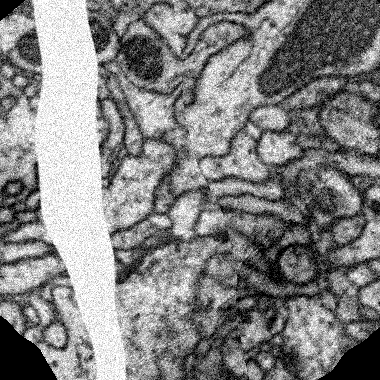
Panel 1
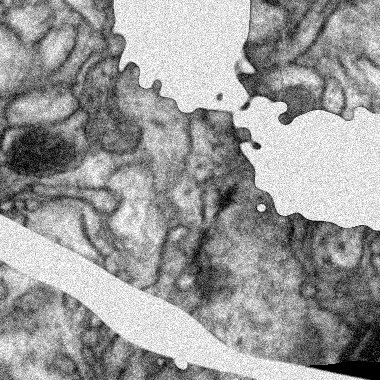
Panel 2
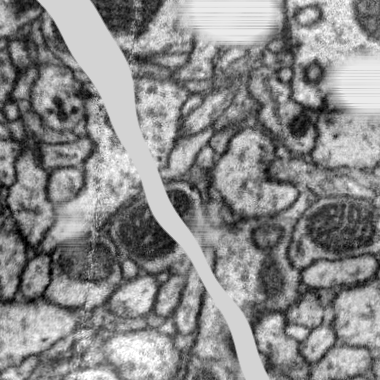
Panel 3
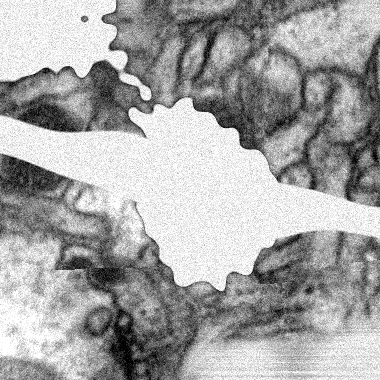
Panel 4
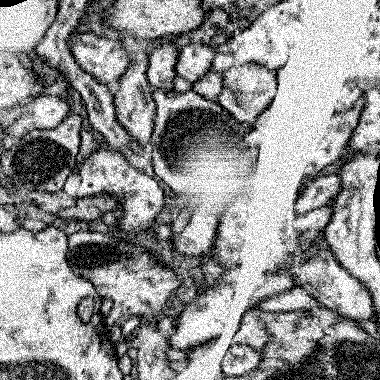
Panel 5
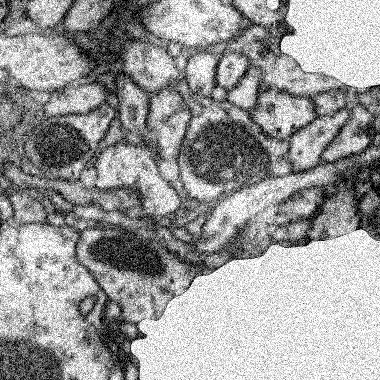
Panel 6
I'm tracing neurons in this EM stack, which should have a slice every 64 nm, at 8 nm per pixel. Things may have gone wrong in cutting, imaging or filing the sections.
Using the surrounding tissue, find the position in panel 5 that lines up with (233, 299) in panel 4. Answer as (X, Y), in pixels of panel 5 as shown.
(227, 259)

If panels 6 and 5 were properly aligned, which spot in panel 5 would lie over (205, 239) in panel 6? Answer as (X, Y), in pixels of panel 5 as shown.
(197, 230)

